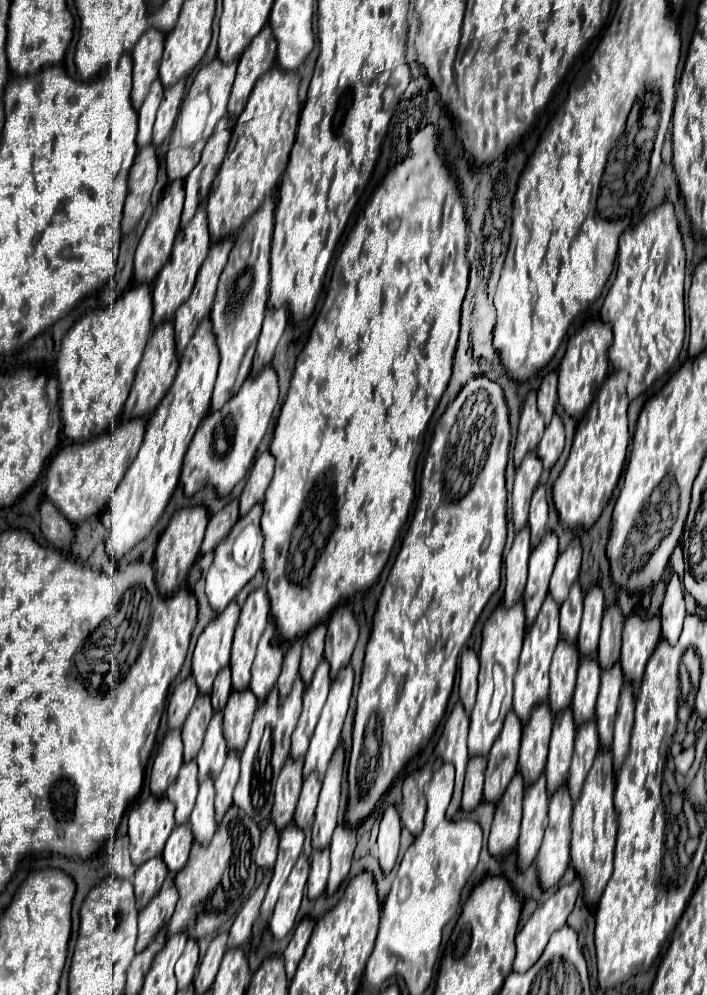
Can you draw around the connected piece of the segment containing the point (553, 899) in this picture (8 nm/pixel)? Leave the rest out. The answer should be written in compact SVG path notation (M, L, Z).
M575 879L571 885L559 887L543 905L535 909L531 919L517 933L517 957L513 971L523 973L535 965L541 957L549 937L567 923L567 917L575 905L577 893L581 891L581 881Z

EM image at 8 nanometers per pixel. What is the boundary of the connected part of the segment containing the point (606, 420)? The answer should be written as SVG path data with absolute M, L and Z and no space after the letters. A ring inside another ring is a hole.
M617 371L605 379L597 399L591 403L589 411L581 419L571 453L567 457L565 467L561 469L559 477L553 483L553 501L559 511L559 519L575 529L585 527L591 529L605 505L609 503L613 489L621 477L627 445L629 445L629 431L627 431L627 407L629 399L625 393L627 375L625 371Z

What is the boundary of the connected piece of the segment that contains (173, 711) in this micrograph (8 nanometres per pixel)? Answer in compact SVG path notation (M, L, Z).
M187 677L181 685L177 685L177 689L169 699L169 709L167 709L167 721L171 729L183 727L189 711L193 709L197 695L199 695L199 689L193 677Z

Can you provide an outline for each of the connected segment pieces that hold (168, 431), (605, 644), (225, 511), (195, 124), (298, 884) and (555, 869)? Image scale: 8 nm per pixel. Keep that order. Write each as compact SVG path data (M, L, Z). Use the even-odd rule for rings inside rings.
M205 317L201 321L201 327L197 329L197 335L193 335L193 339L189 341L189 347L181 357L179 371L171 389L167 391L167 395L163 397L157 411L151 415L147 423L145 439L135 461L131 463L129 471L121 479L111 503L103 513L105 541L107 541L109 555L113 559L121 559L145 537L149 537L149 533L161 519L169 503L169 497L173 495L179 483L181 465L183 465L187 447L201 419L209 413L217 367L219 367L219 351L211 331L211 319Z
M617 605L605 611L605 619L601 625L601 639L599 639L599 665L601 669L611 669L621 655L621 629L623 629L623 615Z
M233 499L219 513L211 515L209 525L207 525L207 533L205 533L205 539L201 545L201 555L215 551L215 547L229 535L229 531L233 529L233 525L237 521L239 521L239 501Z
M215 59L209 65L203 65L199 69L199 73L195 75L193 85L183 99L183 107L177 117L171 141L169 141L169 151L167 151L167 159L165 159L169 181L185 179L193 171L193 167L199 163L201 151L203 151L207 139L211 137L217 121L223 115L227 115L227 101L229 101L231 85L235 79L235 69L237 69L237 63L225 65L219 59Z
M301 855L297 859L283 891L281 891L281 899L277 901L275 913L269 923L269 929L277 941L287 937L287 933L295 927L297 913L299 913L301 899L303 899L303 891L305 891L305 883L307 883L307 875L309 875L309 863L307 863L307 857Z
M567 789L555 791L549 801L549 825L535 865L539 871L539 885L543 891L555 887L569 867L569 841L571 841L571 813L573 799Z

